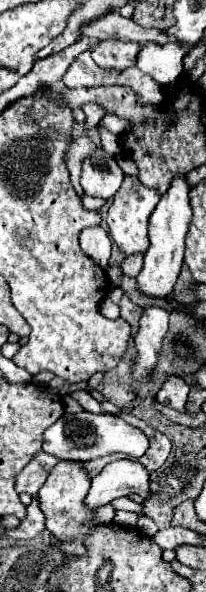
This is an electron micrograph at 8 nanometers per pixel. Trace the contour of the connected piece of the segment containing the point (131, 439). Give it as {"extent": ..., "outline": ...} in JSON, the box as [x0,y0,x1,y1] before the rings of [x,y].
{"extent":[42,412,148,462],"outline":[[[80,412],[80,414],[64,414],[56,424],[52,424],[44,432],[42,450],[56,456],[58,460],[82,460],[82,462],[88,462],[92,458],[98,458],[110,452],[122,452],[122,454],[140,458],[148,450],[148,438],[140,428],[126,424],[116,416]]]}

